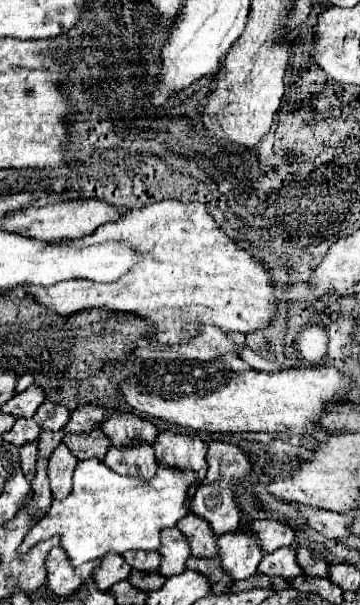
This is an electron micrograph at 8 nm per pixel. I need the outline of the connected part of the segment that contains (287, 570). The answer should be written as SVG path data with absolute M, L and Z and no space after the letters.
M278 548L272 554L266 554L262 562L258 564L256 574L266 574L266 576L282 576L286 580L296 578L302 574L300 566L296 564L296 552L294 548Z

